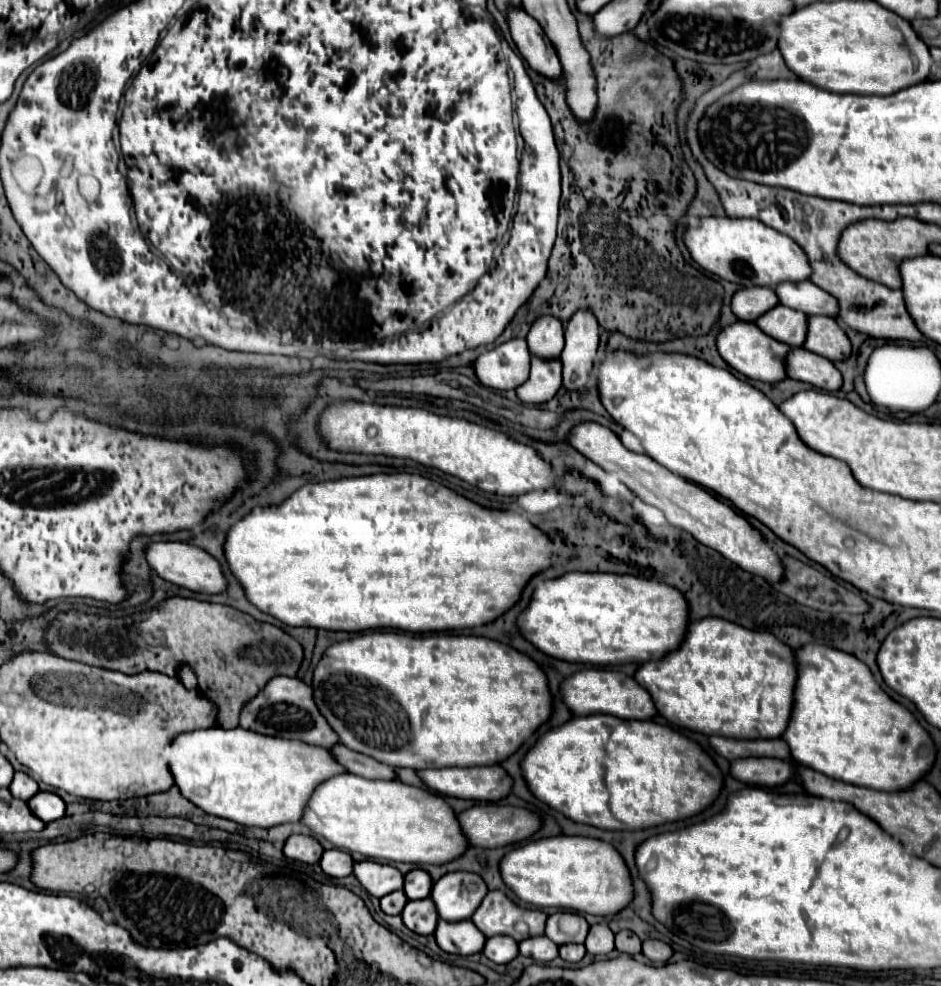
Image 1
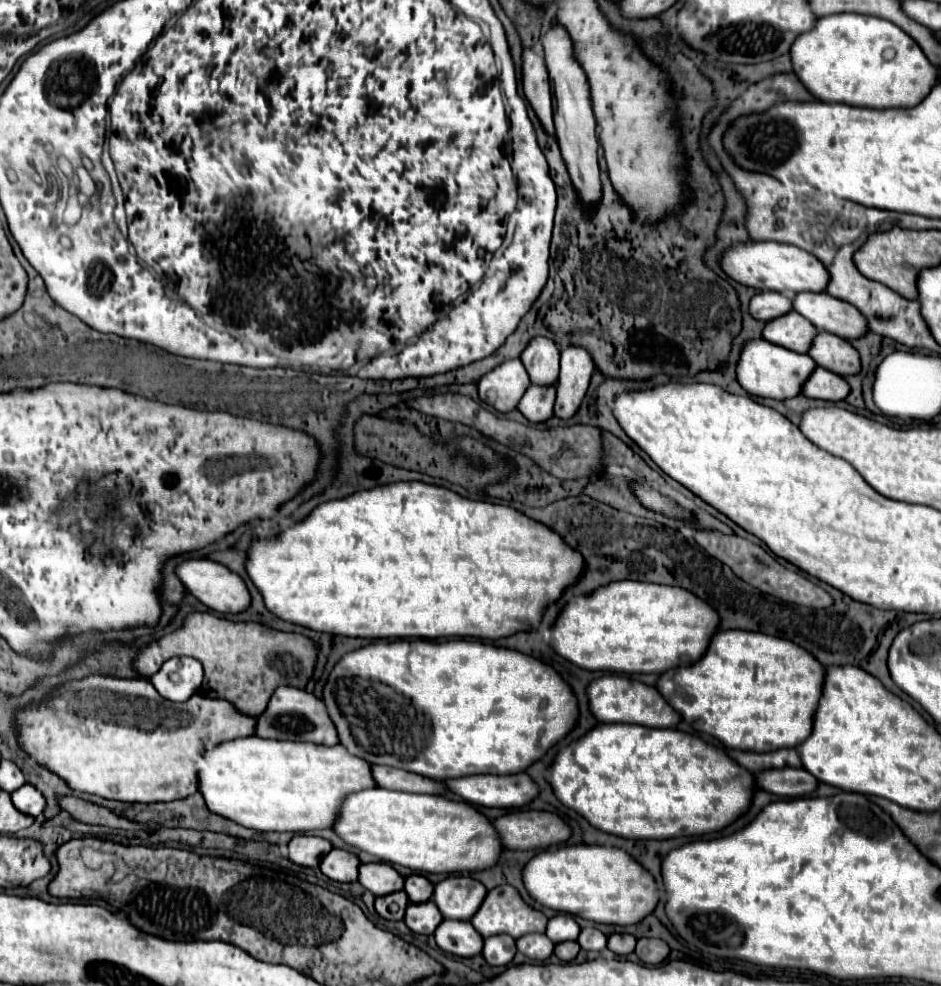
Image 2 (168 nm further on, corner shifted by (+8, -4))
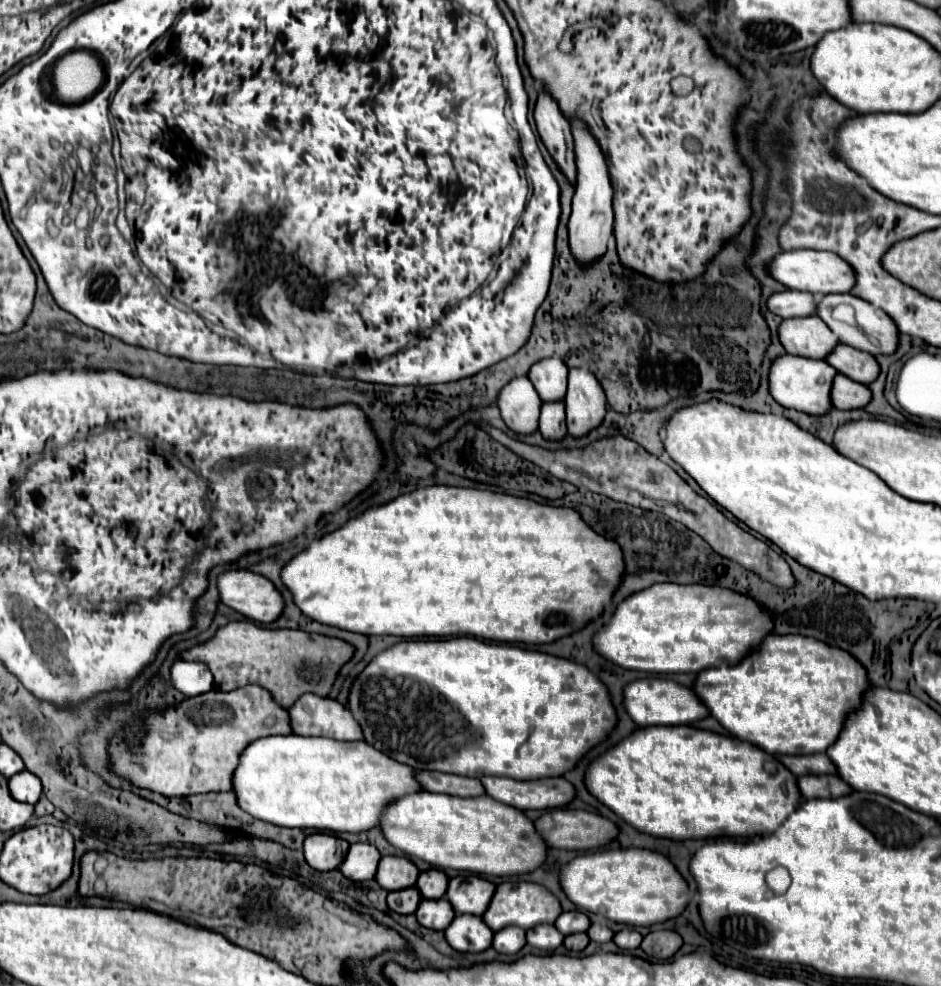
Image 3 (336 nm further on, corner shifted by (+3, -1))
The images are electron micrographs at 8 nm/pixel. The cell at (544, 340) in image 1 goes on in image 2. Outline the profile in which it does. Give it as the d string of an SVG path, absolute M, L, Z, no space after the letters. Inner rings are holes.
M533 337L523 349L521 361L533 383L555 383L559 375L559 347L553 339Z

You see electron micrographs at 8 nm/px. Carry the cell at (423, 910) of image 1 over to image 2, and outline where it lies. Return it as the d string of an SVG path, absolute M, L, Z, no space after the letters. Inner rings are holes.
M427 901L427 903L419 903L419 905L409 903L403 921L413 933L431 935L437 929L437 925L443 921L443 917L439 915L439 909L435 907L435 903Z

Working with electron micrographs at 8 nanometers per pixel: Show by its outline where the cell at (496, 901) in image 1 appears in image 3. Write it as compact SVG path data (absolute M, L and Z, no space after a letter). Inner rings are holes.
M502 882L496 888L496 894L482 918L496 932L510 924L526 928L526 930L536 924L554 924L560 914L562 914L562 906L548 888L534 882Z

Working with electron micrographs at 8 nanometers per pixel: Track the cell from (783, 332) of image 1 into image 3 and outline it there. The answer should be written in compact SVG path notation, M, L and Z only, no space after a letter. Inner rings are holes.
M818 316L784 320L780 324L778 338L788 354L816 360L824 360L840 342Z

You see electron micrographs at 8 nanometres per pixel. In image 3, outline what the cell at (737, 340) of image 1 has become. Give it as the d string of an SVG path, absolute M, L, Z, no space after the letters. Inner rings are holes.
M780 356L770 370L770 392L778 404L784 408L796 408L800 412L812 414L812 416L824 416L832 410L832 380L838 372L826 362L826 360L810 360L810 358L798 358L798 356Z

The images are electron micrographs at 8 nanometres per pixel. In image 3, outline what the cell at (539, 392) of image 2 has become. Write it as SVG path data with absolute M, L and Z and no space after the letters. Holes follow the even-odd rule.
M544 402L540 414L540 432L544 440L564 440L566 430L566 414L562 402Z

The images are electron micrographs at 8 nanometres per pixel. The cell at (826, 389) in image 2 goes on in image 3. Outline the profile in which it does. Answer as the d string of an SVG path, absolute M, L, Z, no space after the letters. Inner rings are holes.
M838 374L832 386L832 402L840 410L858 410L868 406L872 400L872 392L868 386L858 384L844 374Z

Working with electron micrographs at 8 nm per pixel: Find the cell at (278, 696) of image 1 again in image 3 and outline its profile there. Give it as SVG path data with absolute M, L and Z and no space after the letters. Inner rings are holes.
M304 694L290 708L290 722L294 734L324 736L334 740L364 740L360 724L352 712L336 700Z

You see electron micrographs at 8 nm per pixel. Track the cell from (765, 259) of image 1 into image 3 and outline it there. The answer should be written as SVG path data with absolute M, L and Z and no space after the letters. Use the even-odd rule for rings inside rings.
M818 250L782 252L772 262L772 276L776 276L776 280L782 280L786 288L804 290L812 294L824 294L824 296L826 294L846 294L856 284L856 274L846 260L842 260L834 252L818 252Z

